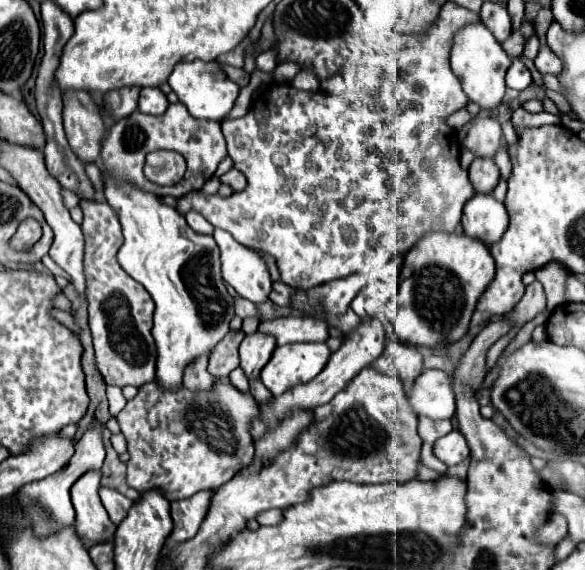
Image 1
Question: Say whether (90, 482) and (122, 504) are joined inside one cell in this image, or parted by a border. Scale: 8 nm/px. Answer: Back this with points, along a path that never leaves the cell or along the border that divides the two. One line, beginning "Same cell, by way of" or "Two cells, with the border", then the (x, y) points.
Two cells, with the border (102, 486), (100, 488), (101, 501), (103, 502), (103, 505), (105, 506), (105, 509), (107, 510), (107, 513), (109, 514), (111, 521), (117, 526)

